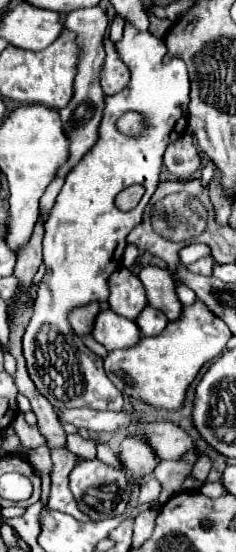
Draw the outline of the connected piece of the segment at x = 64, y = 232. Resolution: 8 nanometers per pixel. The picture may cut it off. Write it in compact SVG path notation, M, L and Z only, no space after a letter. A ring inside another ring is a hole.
M128 21L122 39L116 41L114 47L130 71L130 81L120 93L104 99L98 141L68 173L50 211L44 233L46 273L38 283L34 313L22 337L30 379L56 409L122 409L122 393L106 377L102 359L74 335L68 323L68 311L90 301L106 301L106 277L122 265L126 237L142 221L144 207L160 183L162 155L172 141L186 133L190 81L182 59L164 63L164 41L160 37L142 35L142 31ZM128 111L136 111L144 117L144 131L136 137L124 135L116 127L116 121ZM134 183L142 183L146 193L136 209L122 213L116 209L114 197Z

